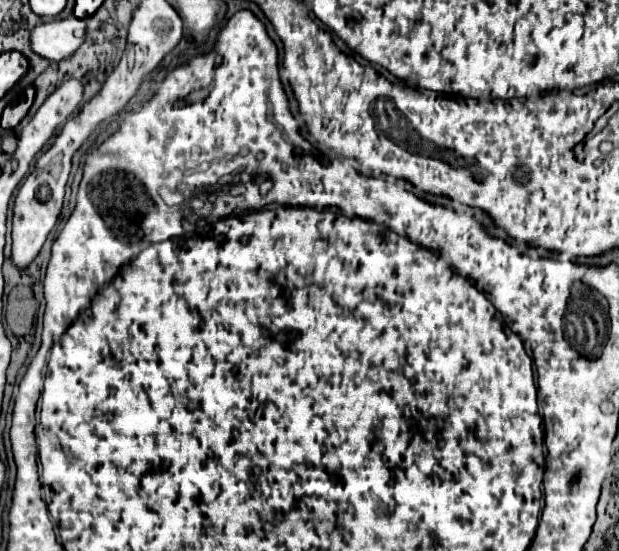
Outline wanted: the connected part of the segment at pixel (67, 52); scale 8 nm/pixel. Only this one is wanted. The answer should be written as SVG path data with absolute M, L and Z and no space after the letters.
M64 18L38 24L30 30L30 48L38 56L58 62L72 56L86 38L86 20Z

